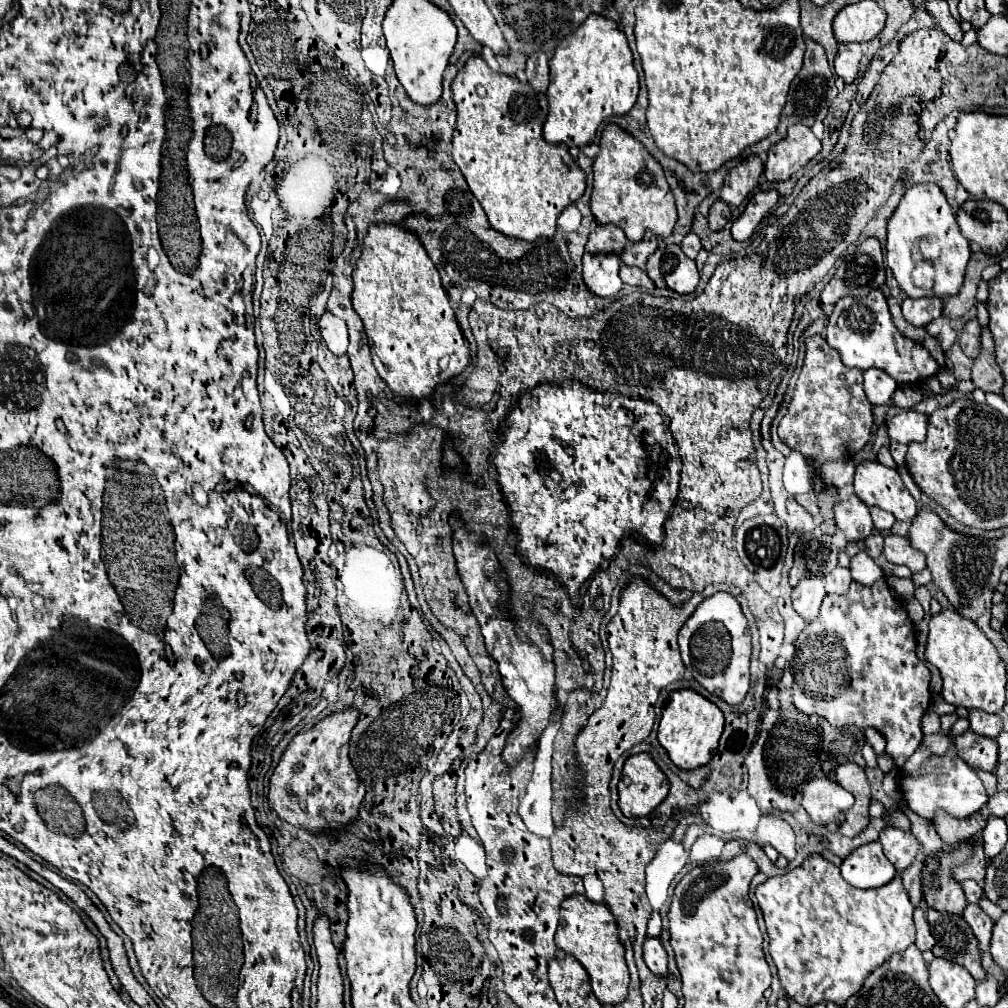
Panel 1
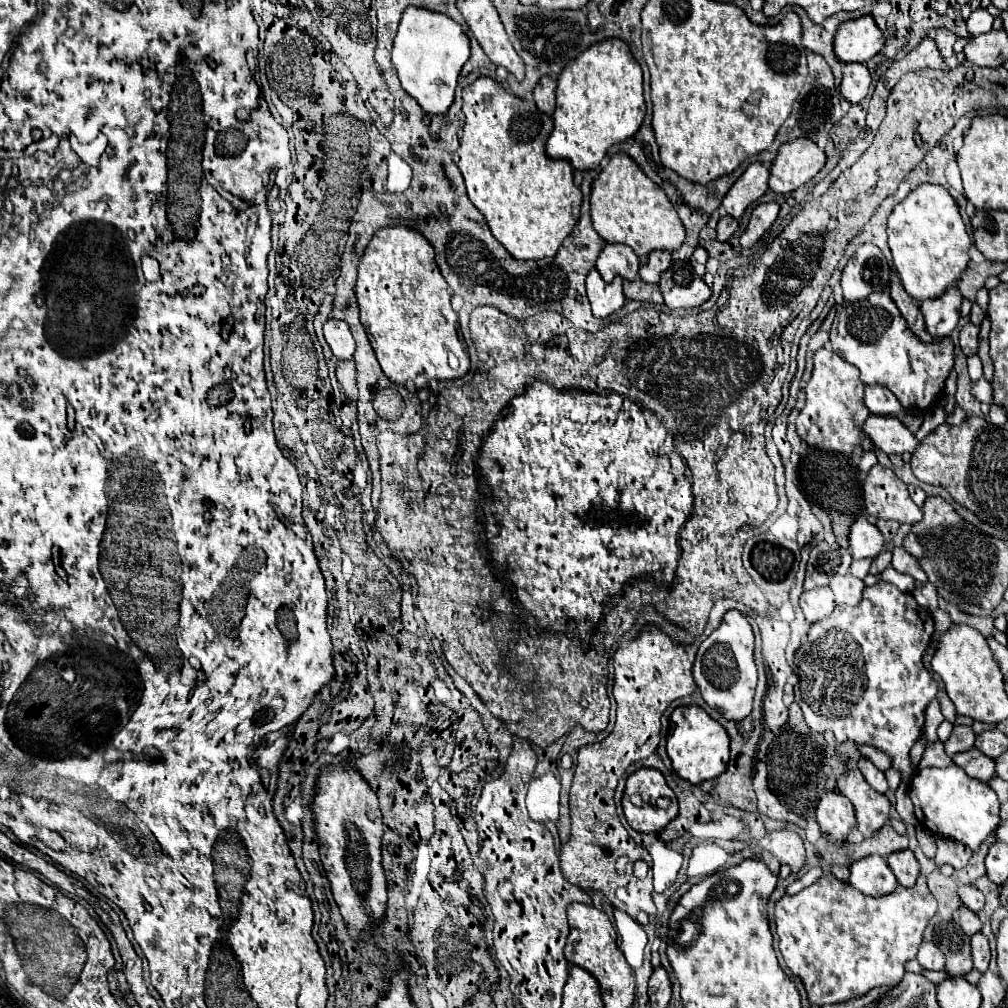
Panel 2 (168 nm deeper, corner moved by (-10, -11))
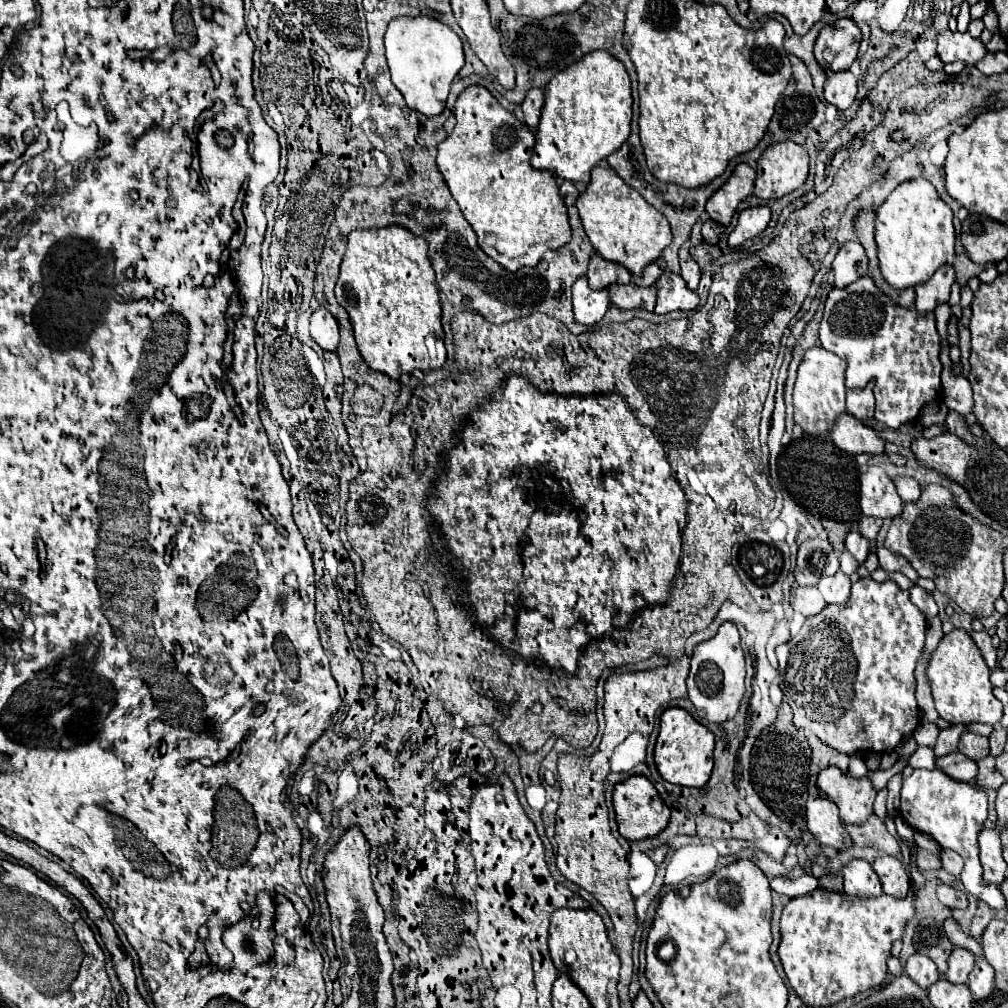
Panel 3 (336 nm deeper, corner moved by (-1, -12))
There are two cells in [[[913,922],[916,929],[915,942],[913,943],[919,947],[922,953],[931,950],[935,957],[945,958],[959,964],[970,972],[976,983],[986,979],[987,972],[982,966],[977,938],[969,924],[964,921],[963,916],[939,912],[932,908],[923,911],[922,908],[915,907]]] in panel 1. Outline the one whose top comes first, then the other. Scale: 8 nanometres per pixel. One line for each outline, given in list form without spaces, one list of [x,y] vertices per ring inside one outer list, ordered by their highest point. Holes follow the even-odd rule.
[[[915,907],[913,913],[913,922],[915,924],[915,942],[922,953],[931,950],[934,946],[935,938],[932,937],[931,930],[926,919],[925,911],[920,907]]]
[[[932,908],[927,909],[925,914],[932,937],[935,938],[931,948],[934,956],[966,968],[976,983],[984,981],[987,972],[982,966],[978,941],[963,916]]]

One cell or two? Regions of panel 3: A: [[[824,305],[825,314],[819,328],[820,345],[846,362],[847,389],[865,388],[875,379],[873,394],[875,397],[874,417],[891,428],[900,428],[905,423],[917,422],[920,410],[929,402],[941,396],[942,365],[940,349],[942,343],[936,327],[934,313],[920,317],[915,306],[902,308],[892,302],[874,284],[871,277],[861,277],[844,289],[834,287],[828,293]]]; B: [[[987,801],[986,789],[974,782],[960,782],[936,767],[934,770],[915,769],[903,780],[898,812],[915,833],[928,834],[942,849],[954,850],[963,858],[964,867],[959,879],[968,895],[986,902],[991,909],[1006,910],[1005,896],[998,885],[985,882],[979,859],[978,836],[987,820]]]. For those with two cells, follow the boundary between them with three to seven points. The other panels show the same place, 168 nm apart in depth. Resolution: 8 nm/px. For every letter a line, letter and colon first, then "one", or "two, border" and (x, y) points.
A: one
B: one

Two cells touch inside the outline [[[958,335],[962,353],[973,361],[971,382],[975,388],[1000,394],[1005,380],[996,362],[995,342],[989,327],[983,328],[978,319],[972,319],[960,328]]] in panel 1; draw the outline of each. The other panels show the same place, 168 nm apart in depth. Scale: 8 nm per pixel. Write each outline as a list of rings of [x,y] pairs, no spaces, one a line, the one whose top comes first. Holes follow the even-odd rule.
[[[978,319],[969,320],[965,327],[959,330],[959,346],[962,353],[972,361],[981,351],[981,330],[983,327]]]
[[[989,327],[981,330],[981,351],[971,368],[971,382],[981,392],[1000,394],[1005,385],[1001,368],[996,362],[994,337]]]

